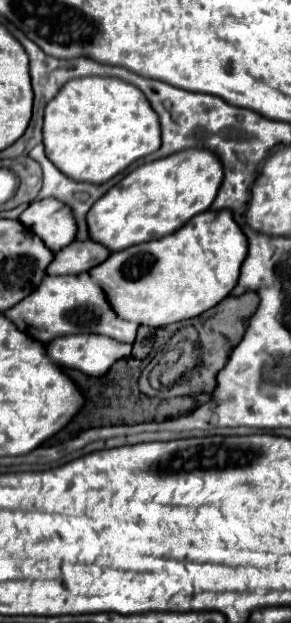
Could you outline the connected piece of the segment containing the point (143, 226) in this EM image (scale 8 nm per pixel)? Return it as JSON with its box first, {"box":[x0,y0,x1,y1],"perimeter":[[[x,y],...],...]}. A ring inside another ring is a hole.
{"box":[86,150,222,252],"perimeter":[[[184,150],[142,164],[92,206],[86,214],[88,236],[110,252],[168,236],[176,228],[182,228],[192,216],[210,208],[220,182],[222,164],[210,150]]]}

